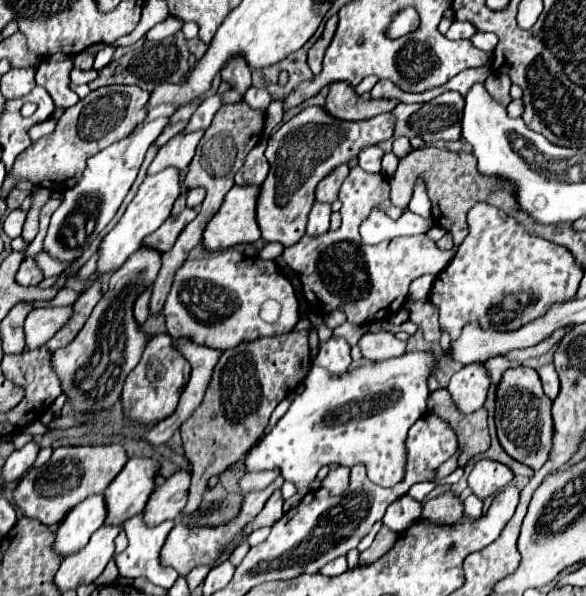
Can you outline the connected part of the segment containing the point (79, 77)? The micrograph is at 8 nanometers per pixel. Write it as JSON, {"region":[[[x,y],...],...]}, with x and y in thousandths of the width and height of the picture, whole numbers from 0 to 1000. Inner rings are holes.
{"region":[[[131,114],[121,117],[121,138],[128,138],[128,141],[152,141],[162,128],[166,128],[162,117],[148,117],[148,121],[131,117]]]}

